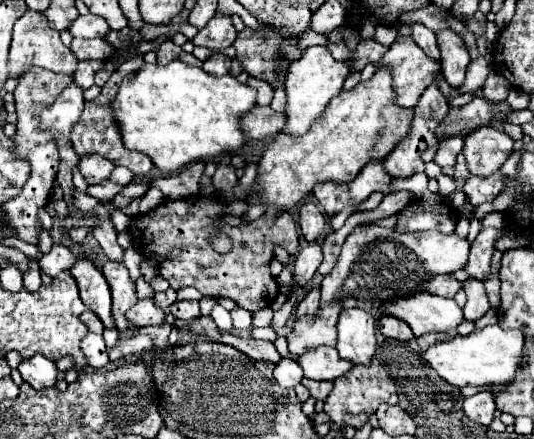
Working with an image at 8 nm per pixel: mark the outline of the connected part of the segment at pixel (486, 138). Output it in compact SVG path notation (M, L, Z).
M483 126L471 132L465 138L463 154L467 160L467 168L471 174L487 176L497 172L513 150L513 140L505 134L495 130L493 126Z

